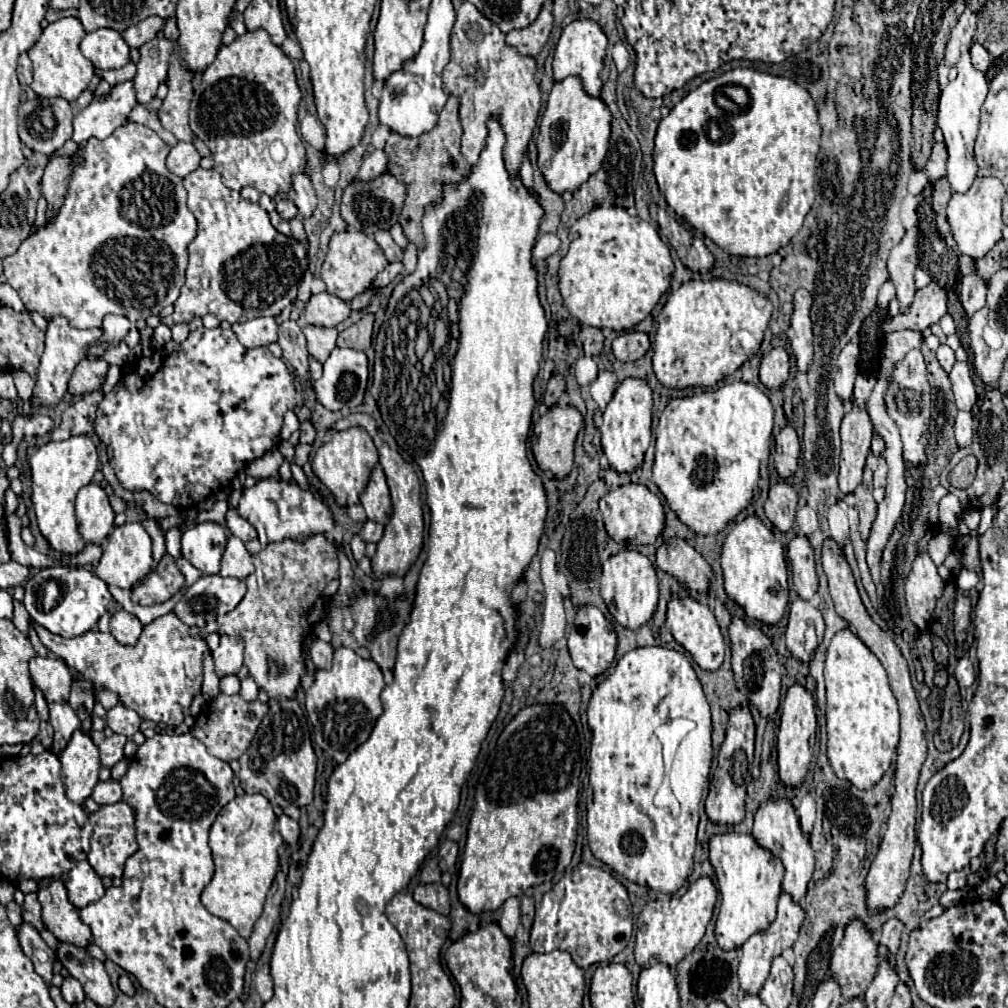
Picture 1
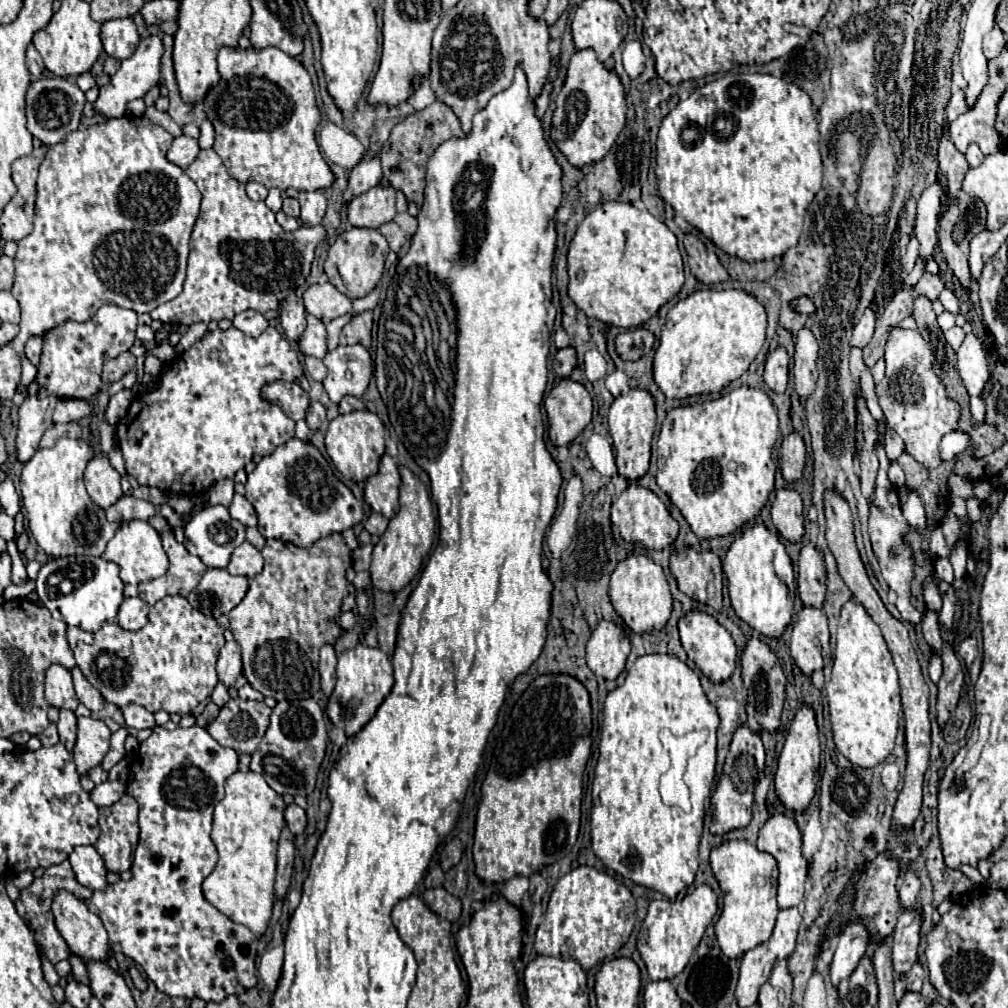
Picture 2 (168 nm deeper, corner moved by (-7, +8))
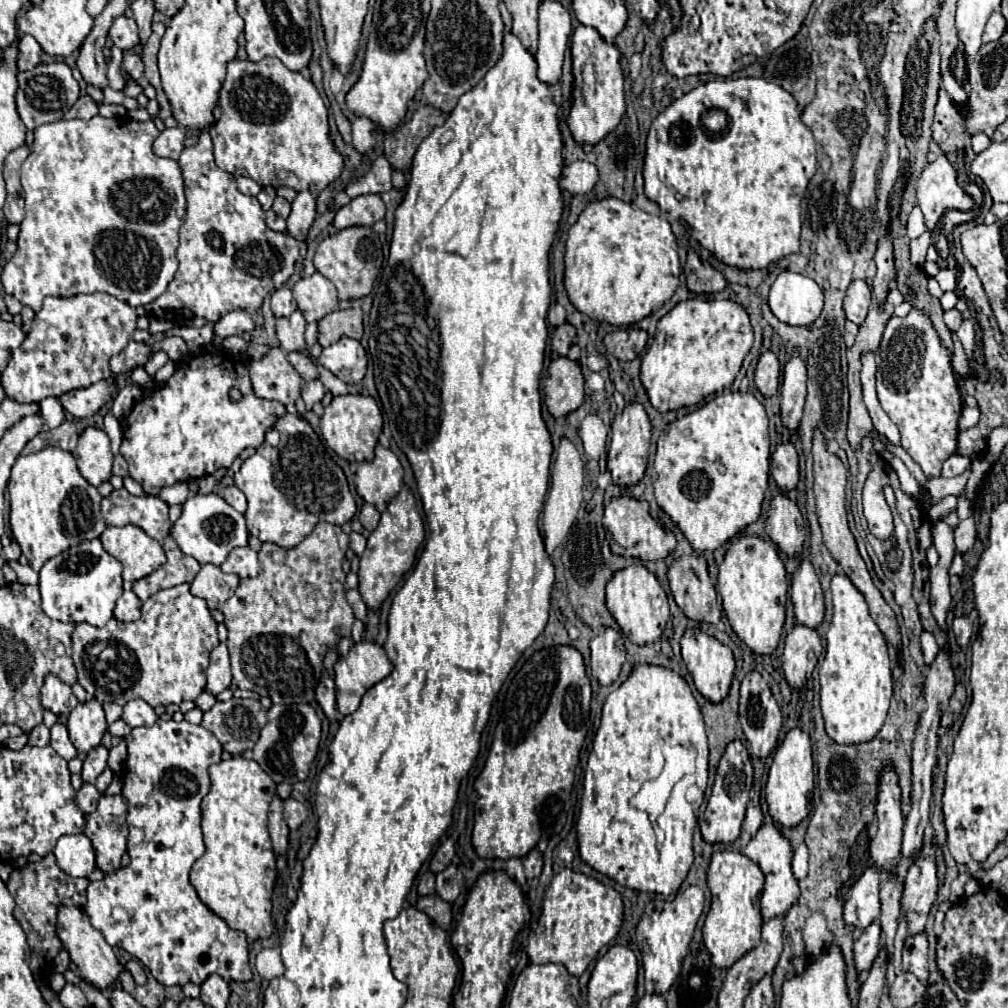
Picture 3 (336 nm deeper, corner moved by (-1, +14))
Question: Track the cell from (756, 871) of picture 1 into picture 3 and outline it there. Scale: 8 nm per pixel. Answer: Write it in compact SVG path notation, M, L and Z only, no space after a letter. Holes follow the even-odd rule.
M714 851L708 867L708 887L712 891L712 907L706 915L702 927L704 943L716 967L730 967L744 953L754 949L760 941L762 915L760 915L760 897L762 897L762 869L750 861L740 851Z

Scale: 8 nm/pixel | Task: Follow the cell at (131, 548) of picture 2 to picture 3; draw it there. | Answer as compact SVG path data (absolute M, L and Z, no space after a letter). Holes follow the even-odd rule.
M136 525L108 527L100 535L100 541L102 547L122 563L122 579L126 583L134 583L166 563L160 541L152 539Z

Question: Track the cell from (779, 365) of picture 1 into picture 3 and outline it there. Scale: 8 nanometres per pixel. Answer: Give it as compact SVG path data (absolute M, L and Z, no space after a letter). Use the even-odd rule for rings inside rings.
M766 351L758 359L756 367L756 387L764 397L772 397L778 393L780 383L780 363L772 351Z

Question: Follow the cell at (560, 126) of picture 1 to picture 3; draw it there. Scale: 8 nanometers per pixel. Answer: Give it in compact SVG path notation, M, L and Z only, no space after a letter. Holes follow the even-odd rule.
M580 25L574 31L572 41L570 41L570 49L572 49L572 61L576 63L576 71L582 69L582 77L586 64L592 63L594 65L596 95L594 95L592 103L580 103L580 81L578 81L574 91L572 91L572 107L570 107L570 113L566 117L566 125L568 125L576 143L596 145L612 129L616 129L616 125L620 123L620 119L626 111L626 105L624 105L624 73L622 73L622 67L620 67L620 51L618 51L616 45L608 45L596 33L596 29L584 27L584 25Z

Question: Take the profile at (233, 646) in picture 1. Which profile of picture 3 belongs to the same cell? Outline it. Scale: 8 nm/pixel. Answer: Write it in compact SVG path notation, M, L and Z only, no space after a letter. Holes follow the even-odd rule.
M222 623L218 625L218 635L220 635L220 645L212 649L210 665L206 669L206 677L208 677L206 691L210 691L212 695L218 695L220 691L228 689L228 685L232 681L230 657L228 657L228 649L226 649L226 627Z

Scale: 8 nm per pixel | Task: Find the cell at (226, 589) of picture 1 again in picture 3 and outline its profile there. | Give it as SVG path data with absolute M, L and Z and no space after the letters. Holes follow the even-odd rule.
M202 565L194 581L190 583L190 593L208 603L208 609L214 611L222 607L236 591L240 579L236 575L222 573L218 565Z

